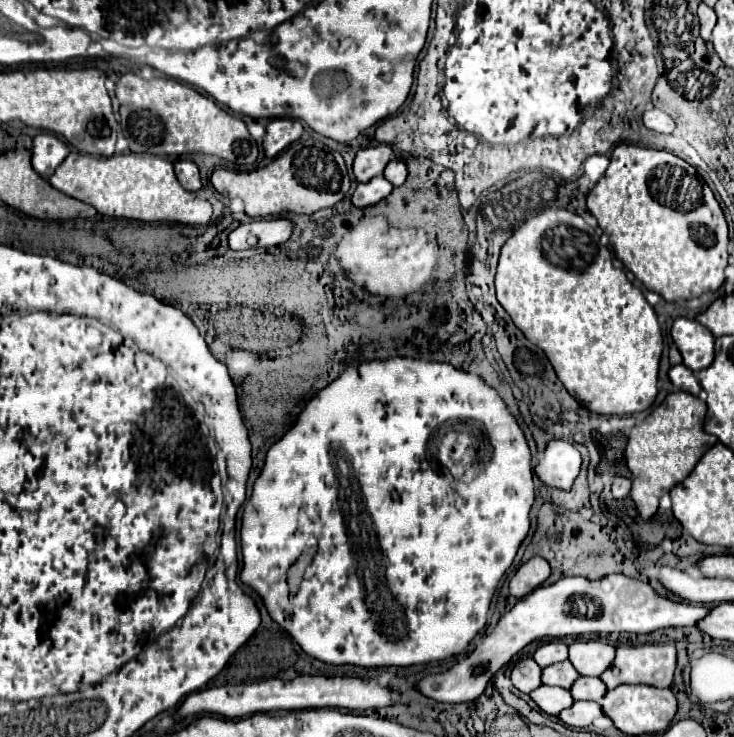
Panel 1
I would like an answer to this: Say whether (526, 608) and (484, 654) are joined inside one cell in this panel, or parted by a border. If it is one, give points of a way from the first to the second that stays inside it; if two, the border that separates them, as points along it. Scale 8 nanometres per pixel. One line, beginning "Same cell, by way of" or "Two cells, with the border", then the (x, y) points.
Same cell, by way of (516, 631)

